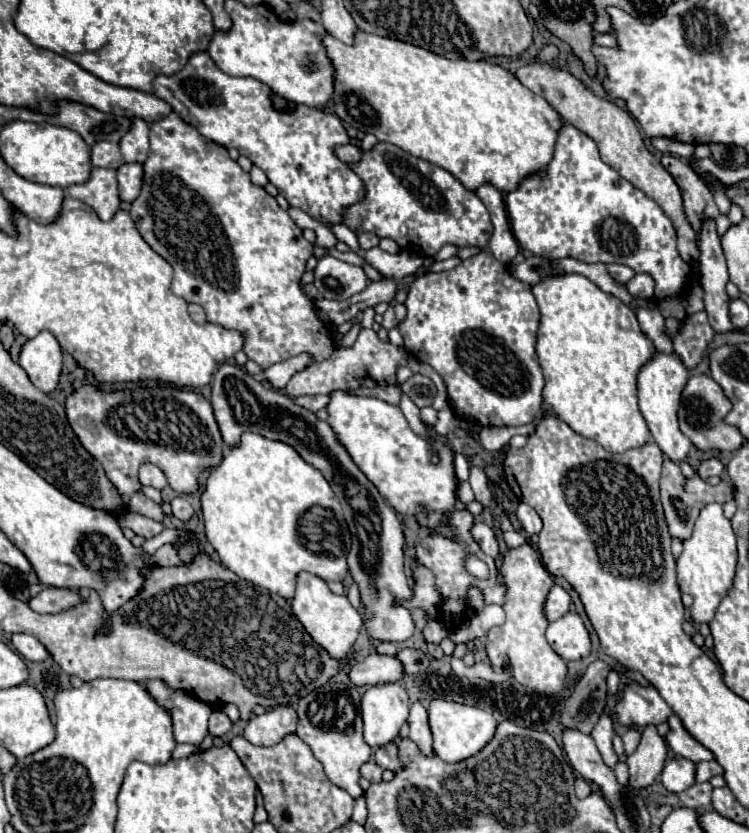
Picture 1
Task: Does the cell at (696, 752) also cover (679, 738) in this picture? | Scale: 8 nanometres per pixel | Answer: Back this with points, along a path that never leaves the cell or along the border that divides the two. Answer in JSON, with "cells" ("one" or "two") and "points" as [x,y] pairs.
{"cells":"one","points":[[685,749]]}

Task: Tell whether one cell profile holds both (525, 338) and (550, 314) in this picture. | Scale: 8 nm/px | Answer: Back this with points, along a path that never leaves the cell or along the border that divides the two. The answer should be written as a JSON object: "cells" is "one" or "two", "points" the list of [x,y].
{"cells":"two","points":[[531,286],[531,291],[535,296],[540,311],[536,336],[536,352],[545,382],[542,390],[542,413]]}

